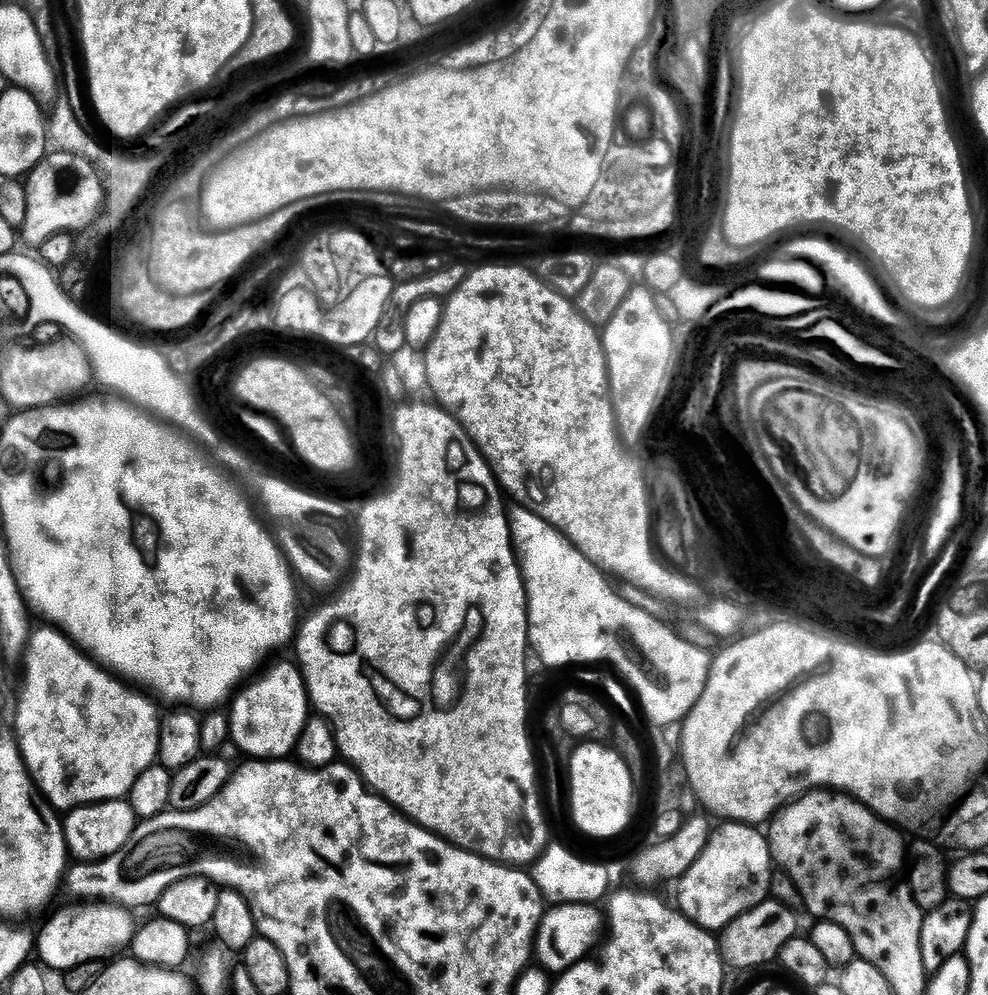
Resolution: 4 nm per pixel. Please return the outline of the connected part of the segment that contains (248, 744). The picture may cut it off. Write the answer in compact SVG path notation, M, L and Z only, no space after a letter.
M295 663L276 664L265 676L259 676L247 686L241 687L238 695L231 701L230 739L248 758L274 760L291 757L304 729L304 723L310 718L310 701L308 688L304 684L304 673Z

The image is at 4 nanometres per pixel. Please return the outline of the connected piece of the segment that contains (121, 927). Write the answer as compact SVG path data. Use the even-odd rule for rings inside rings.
M80 902L77 908L66 908L38 932L38 956L43 967L67 974L74 966L95 960L107 961L129 947L134 935L133 913L111 902Z

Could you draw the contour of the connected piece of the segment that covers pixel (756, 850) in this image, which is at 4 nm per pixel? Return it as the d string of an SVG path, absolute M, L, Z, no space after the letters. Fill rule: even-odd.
M735 822L721 825L713 831L694 866L680 877L680 893L675 900L684 915L713 934L769 899L774 871L772 848L768 845L767 835L759 827Z

